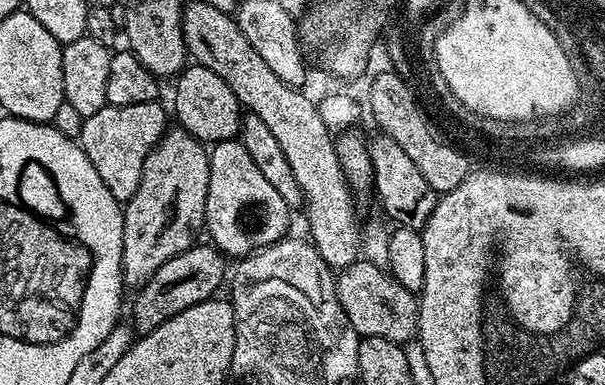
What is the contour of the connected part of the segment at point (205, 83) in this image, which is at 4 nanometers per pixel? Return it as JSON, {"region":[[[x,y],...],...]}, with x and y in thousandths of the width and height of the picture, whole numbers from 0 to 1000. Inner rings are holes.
{"region":[[[316,164],[291,197],[294,221],[288,229],[288,291],[294,299],[293,319],[332,369],[385,364],[395,351],[403,309],[403,283],[390,244],[364,203],[350,192],[336,166]]]}

